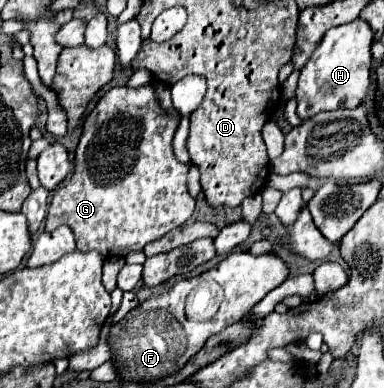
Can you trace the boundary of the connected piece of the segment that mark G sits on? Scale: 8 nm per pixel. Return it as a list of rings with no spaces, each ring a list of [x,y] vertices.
[[[151,85],[147,87],[137,87],[137,89],[131,89],[131,87],[113,87],[109,89],[99,101],[97,105],[93,107],[93,111],[85,117],[85,123],[83,123],[83,135],[79,139],[79,145],[77,145],[77,155],[75,155],[75,169],[73,169],[73,175],[71,175],[71,181],[65,185],[65,189],[57,189],[51,197],[51,203],[49,203],[49,211],[47,211],[47,231],[53,231],[57,229],[59,225],[69,225],[73,235],[75,235],[75,241],[77,241],[77,249],[79,251],[99,251],[103,257],[125,257],[127,253],[131,251],[141,251],[147,243],[163,237],[167,231],[175,229],[175,227],[181,227],[191,215],[193,215],[193,209],[195,209],[195,199],[189,195],[189,189],[187,189],[187,173],[189,173],[189,165],[183,165],[175,159],[173,155],[173,133],[177,129],[179,121],[177,119],[171,119],[161,107],[159,107],[159,101],[155,97],[155,91]]]

